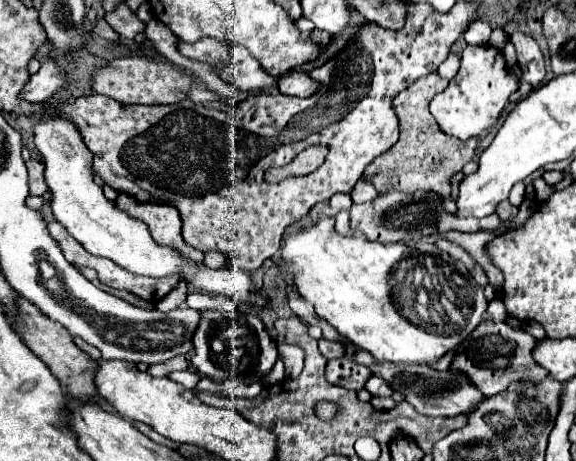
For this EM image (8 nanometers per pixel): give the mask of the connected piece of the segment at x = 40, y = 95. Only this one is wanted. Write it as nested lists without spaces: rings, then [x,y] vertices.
[[[43,59],[41,69],[35,75],[31,75],[29,83],[23,87],[21,99],[29,103],[41,103],[47,101],[53,93],[57,93],[63,87],[65,87],[65,79],[57,69],[57,65],[53,61]]]

